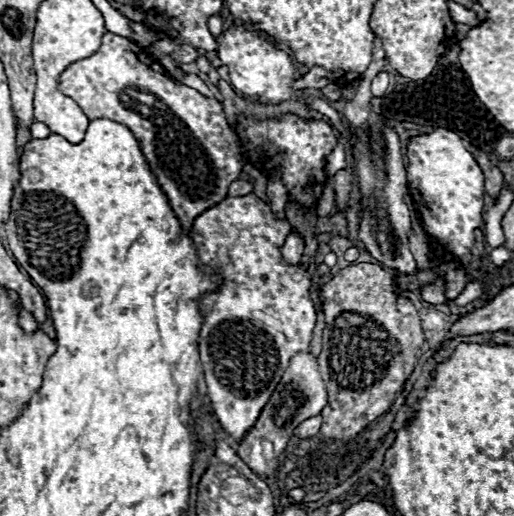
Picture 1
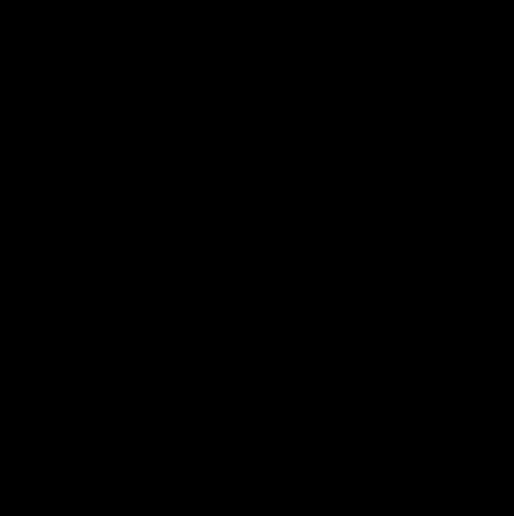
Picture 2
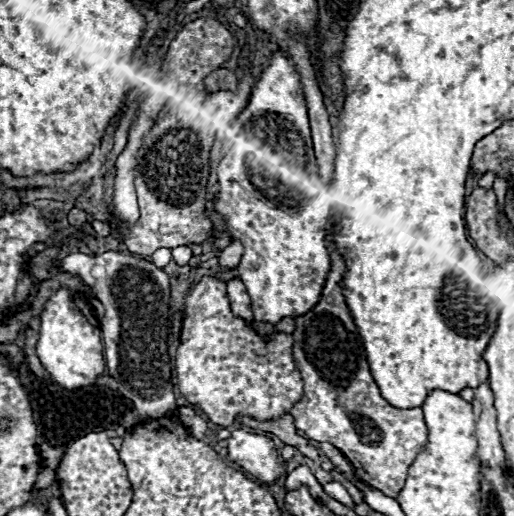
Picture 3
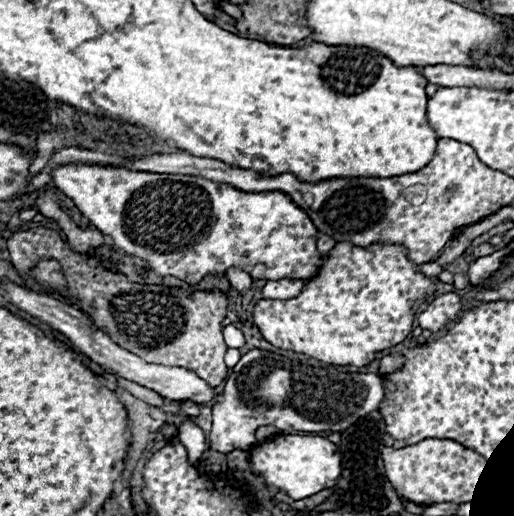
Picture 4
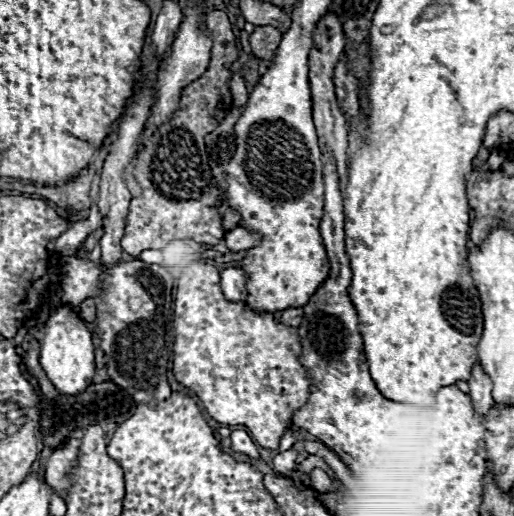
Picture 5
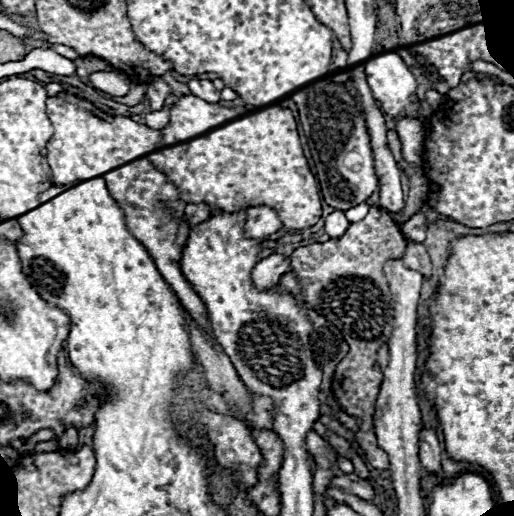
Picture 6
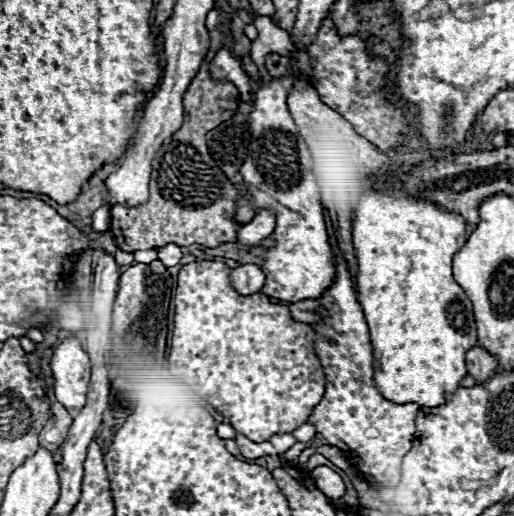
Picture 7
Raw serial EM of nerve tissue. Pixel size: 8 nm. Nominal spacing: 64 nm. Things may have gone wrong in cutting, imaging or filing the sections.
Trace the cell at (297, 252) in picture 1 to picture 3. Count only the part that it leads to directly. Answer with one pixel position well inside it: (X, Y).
(230, 257)

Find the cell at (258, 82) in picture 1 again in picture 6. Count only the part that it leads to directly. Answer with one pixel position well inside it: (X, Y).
(204, 89)

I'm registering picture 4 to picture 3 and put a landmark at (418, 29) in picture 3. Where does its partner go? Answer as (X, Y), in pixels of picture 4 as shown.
(76, 45)

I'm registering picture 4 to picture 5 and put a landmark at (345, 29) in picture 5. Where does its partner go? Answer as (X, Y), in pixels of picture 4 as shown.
(55, 119)

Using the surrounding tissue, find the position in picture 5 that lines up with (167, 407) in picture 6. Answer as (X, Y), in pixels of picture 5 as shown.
(395, 147)

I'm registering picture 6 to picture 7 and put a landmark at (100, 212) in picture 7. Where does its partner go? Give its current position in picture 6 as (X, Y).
(417, 236)

